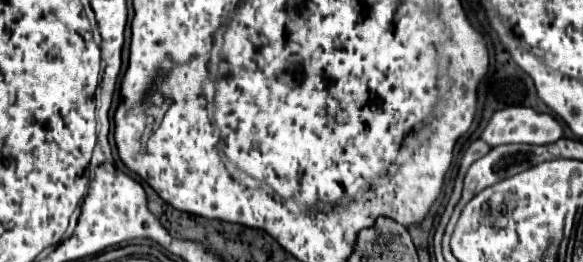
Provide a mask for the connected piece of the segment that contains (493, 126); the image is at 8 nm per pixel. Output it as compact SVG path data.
M511 105L492 114L492 118L486 124L486 130L480 134L480 140L484 140L488 146L498 144L526 143L548 144L562 138L562 126L560 122L550 114L540 114L533 108L524 105Z

